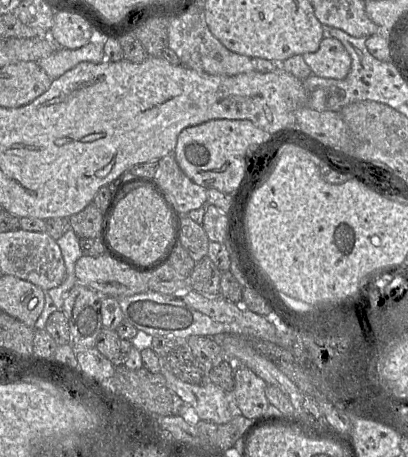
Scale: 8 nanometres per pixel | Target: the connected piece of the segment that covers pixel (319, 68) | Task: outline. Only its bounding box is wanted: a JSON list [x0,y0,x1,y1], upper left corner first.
[302,37,351,79]

